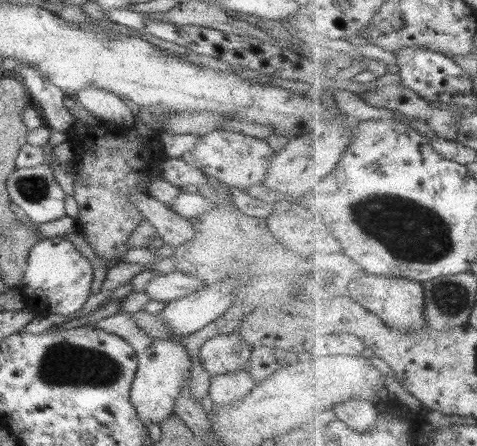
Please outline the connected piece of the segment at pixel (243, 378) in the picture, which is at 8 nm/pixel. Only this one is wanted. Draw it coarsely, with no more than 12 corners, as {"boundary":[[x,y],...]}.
{"boundary":[[247,371],[211,377],[210,398],[228,407],[254,389]]}

